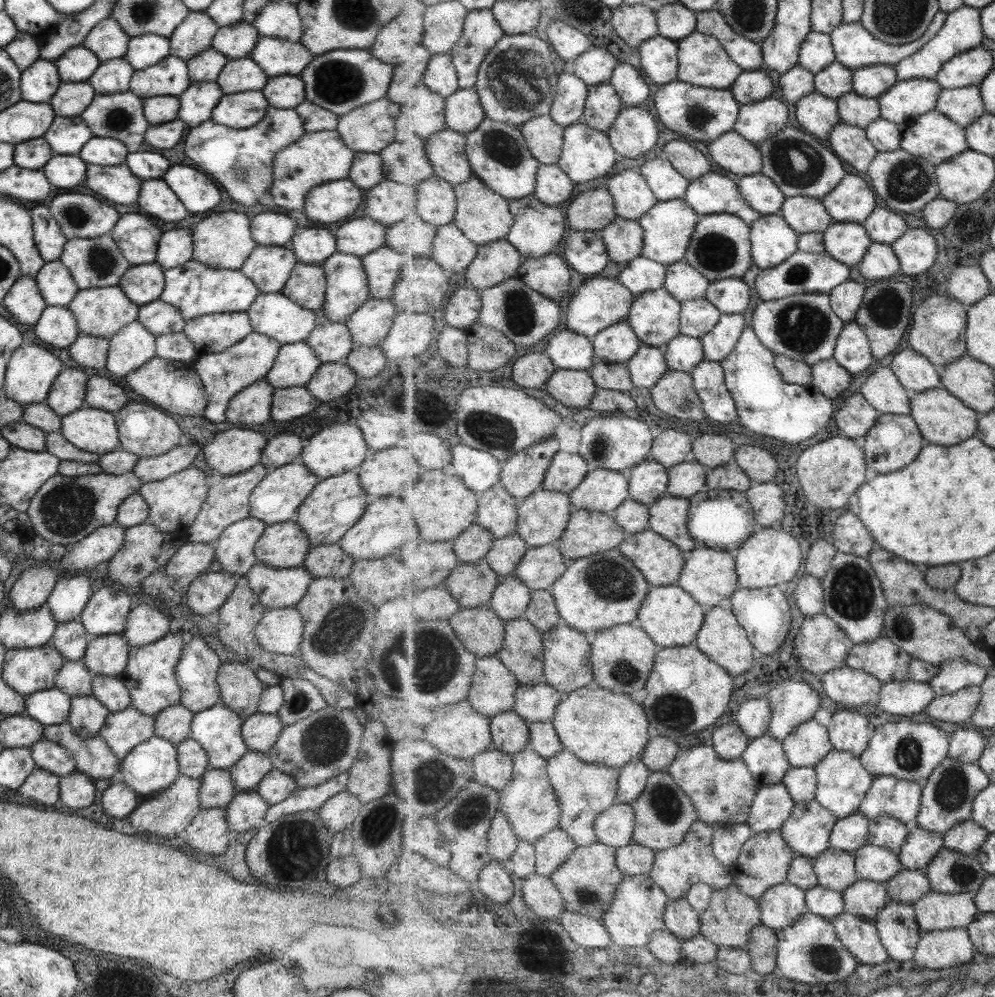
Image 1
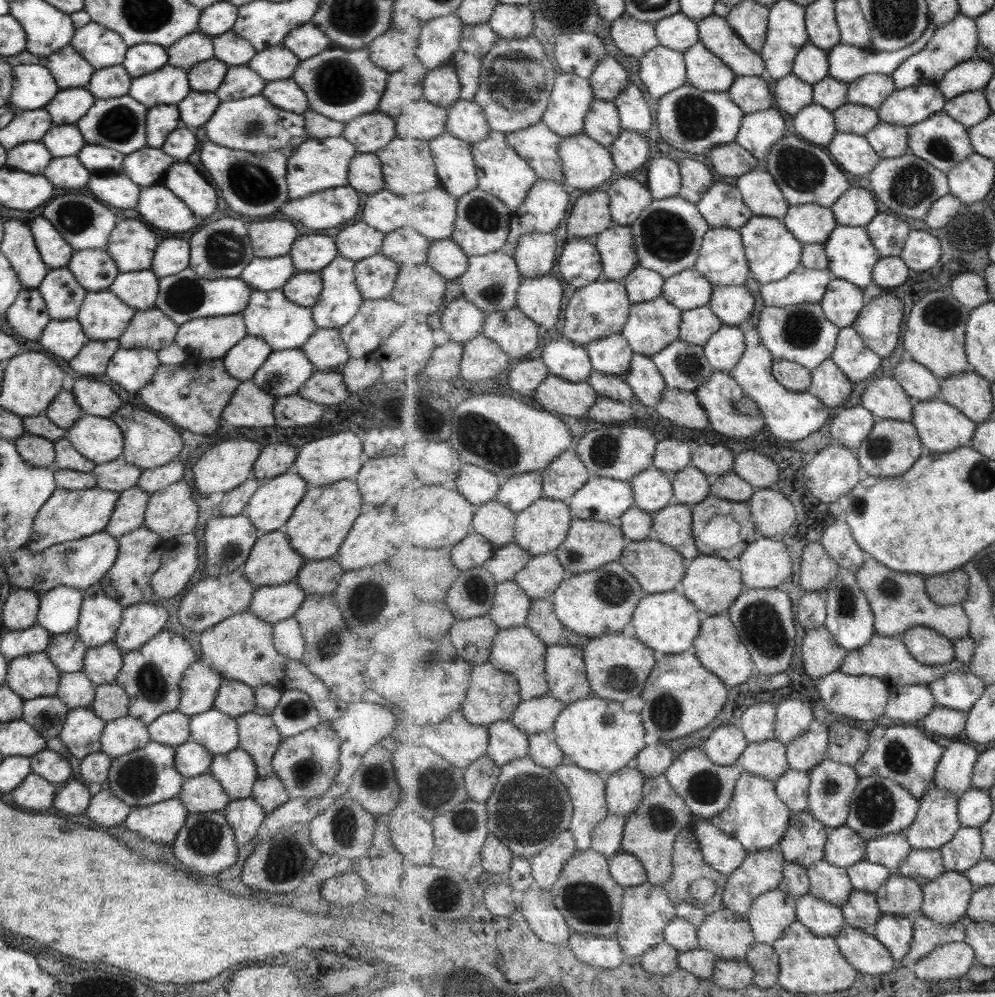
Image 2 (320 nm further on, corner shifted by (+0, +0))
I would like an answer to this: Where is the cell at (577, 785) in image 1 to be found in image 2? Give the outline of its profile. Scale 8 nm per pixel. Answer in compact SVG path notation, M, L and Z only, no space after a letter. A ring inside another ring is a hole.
M566 761L555 770L558 778L566 783L570 791L571 803L574 804L574 816L570 824L570 831L575 835L578 851L591 849L595 828L610 814L606 795L606 775L583 769L570 761Z

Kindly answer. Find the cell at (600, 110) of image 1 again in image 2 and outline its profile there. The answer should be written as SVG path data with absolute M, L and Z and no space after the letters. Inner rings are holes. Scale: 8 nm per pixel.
M595 98L584 127L585 134L610 148L623 129L618 106L614 102Z

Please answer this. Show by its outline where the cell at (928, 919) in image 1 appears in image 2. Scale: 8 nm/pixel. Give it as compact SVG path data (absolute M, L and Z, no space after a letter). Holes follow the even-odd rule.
M922 912L914 914L912 918L914 920L914 937L911 950L898 966L912 967L914 963L925 958L938 946L966 940L965 919L953 924L941 924L927 918Z

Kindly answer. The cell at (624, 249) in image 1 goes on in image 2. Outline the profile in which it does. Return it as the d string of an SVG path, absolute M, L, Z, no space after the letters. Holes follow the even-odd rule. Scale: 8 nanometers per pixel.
M616 222L592 242L602 256L604 275L609 281L622 281L639 266L637 246L630 225Z

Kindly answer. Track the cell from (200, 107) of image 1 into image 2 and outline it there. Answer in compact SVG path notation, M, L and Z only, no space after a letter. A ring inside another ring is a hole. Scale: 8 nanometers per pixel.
M190 91L181 102L176 104L180 124L187 124L189 129L202 127L215 112L220 100L215 93Z

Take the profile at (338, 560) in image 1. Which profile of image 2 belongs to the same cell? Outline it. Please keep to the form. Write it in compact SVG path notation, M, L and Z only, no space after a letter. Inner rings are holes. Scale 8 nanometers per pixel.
M335 558L307 561L300 567L293 581L306 595L331 595L342 573Z

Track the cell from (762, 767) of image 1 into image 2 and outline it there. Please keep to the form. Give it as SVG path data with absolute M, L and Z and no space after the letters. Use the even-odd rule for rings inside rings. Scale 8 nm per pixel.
M776 739L753 742L739 758L738 765L749 774L776 783L790 770L787 745Z

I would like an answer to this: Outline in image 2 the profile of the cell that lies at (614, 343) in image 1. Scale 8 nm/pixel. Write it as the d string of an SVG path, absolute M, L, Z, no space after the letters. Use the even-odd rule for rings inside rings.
M622 333L599 338L585 347L594 370L615 376L624 376L629 372L635 352Z

